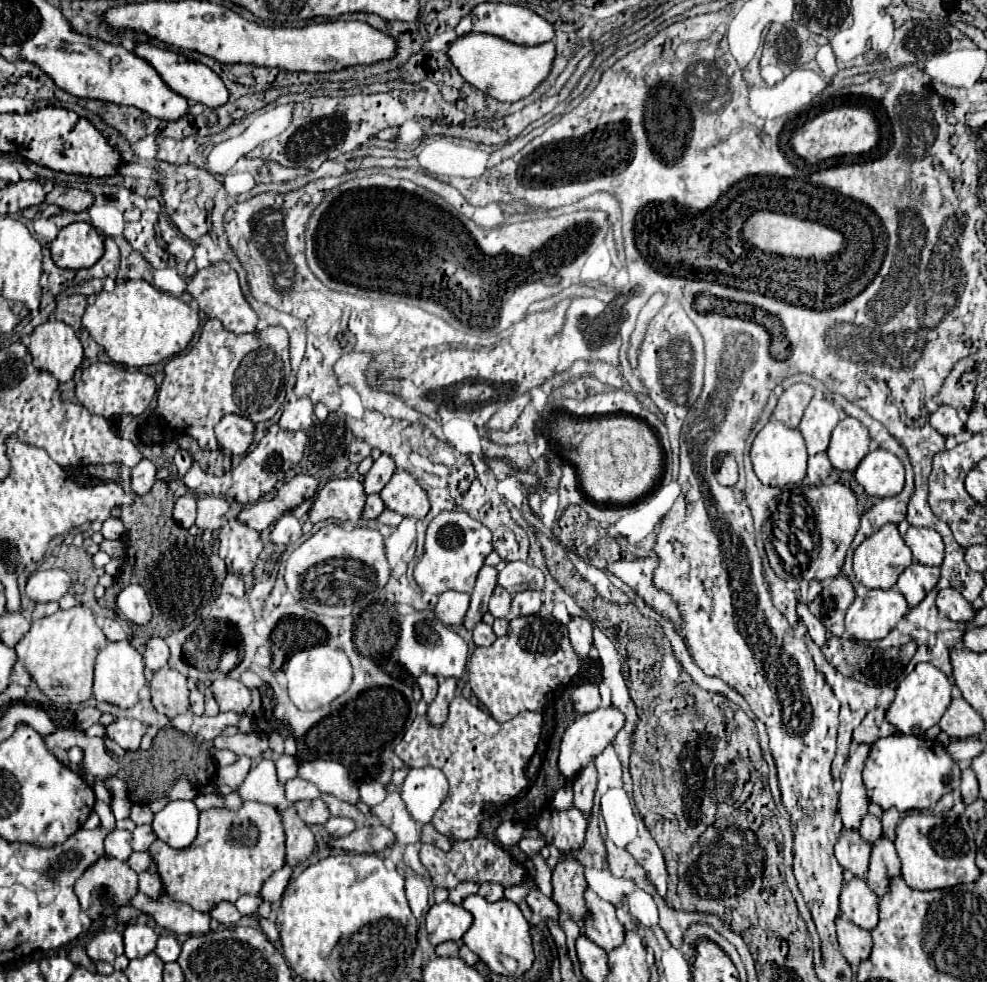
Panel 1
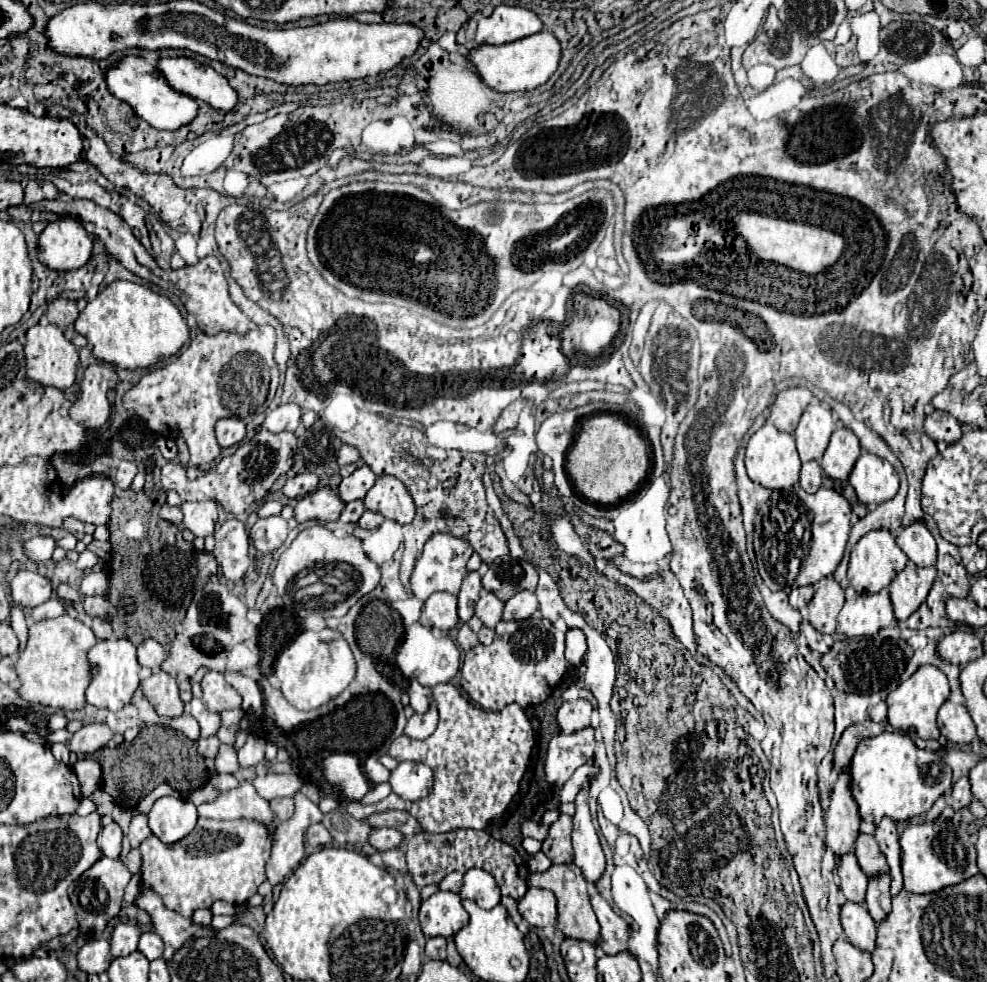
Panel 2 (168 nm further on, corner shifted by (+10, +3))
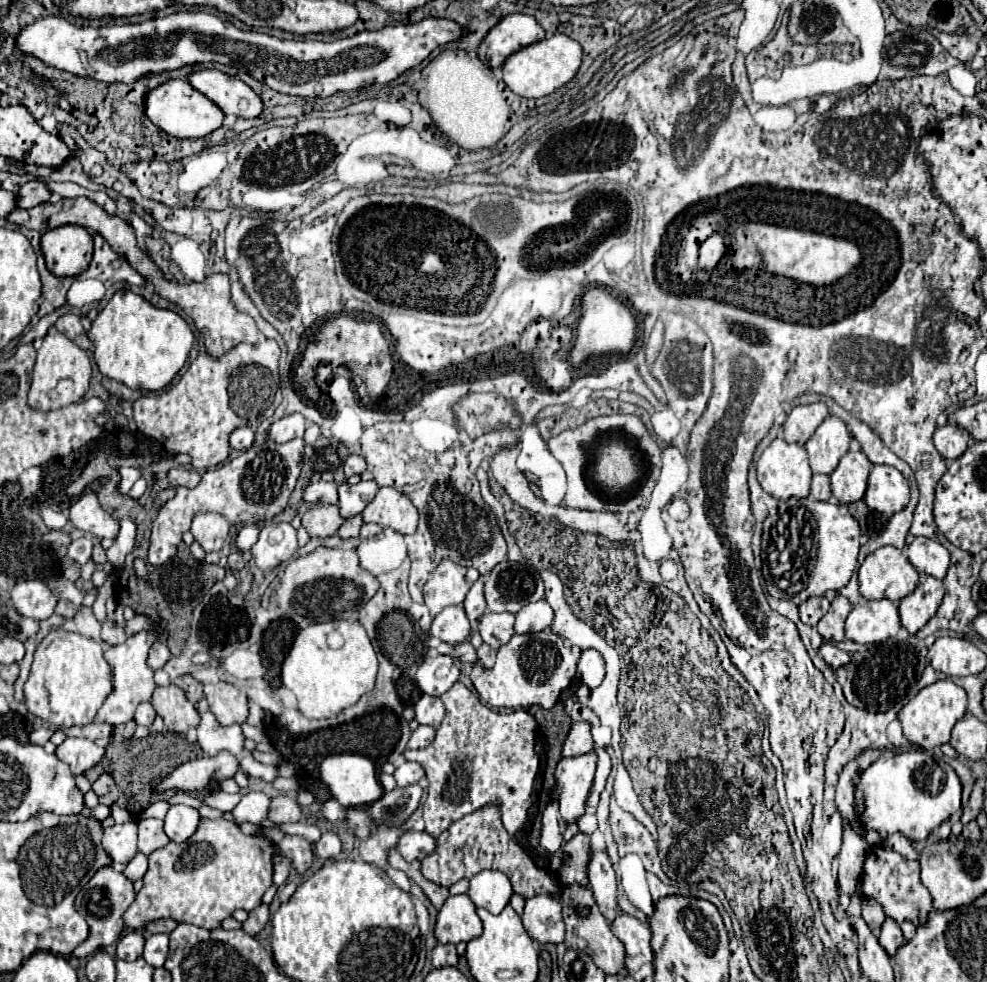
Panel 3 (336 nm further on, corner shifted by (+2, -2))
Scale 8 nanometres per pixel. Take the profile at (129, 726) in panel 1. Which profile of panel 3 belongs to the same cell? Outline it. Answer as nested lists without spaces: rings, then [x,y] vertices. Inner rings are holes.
[[[67,737],[57,747],[55,755],[73,769],[73,775],[79,775],[101,761],[101,757],[105,755],[105,747],[85,737]]]

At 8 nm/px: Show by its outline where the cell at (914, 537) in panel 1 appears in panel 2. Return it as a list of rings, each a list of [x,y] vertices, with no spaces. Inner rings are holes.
[[[915,522],[897,534],[897,546],[917,566],[935,566],[937,544],[923,522]]]

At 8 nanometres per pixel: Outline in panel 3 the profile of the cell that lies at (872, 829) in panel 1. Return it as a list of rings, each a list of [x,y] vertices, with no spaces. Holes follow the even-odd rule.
[[[873,847],[869,851],[861,875],[861,891],[865,893],[865,897],[881,903],[885,915],[893,917],[897,923],[909,919],[913,925],[919,925],[921,921],[925,921],[925,913],[933,909],[929,891],[919,881],[919,861],[907,861],[899,853],[885,847]]]

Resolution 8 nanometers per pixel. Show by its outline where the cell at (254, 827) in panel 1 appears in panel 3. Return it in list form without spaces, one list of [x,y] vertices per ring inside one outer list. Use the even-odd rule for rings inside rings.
[[[201,819],[199,829],[185,843],[167,843],[149,855],[145,885],[125,911],[125,925],[141,929],[149,921],[171,917],[197,927],[217,929],[235,909],[251,911],[261,905],[263,893],[273,883],[273,857],[275,843],[265,835],[245,835],[233,821]]]

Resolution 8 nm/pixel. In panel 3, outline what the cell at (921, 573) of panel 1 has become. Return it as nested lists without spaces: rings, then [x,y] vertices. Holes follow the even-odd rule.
[[[923,575],[915,591],[911,591],[907,597],[899,603],[899,617],[901,625],[915,635],[937,611],[941,605],[945,587],[941,579],[935,579],[931,575]]]

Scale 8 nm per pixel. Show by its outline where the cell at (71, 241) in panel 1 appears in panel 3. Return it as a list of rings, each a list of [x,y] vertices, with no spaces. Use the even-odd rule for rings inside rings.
[[[61,225],[41,237],[47,269],[57,277],[77,277],[93,257],[93,237],[79,225]]]

